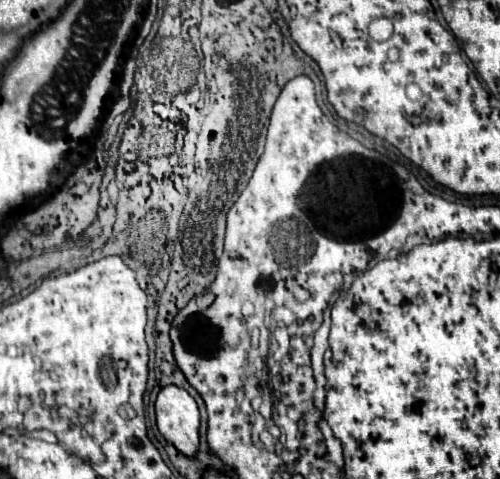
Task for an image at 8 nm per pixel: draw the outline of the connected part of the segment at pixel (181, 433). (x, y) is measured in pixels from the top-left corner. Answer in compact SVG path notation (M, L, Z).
M170 384L160 390L156 398L156 426L166 442L172 442L182 454L196 454L200 412L196 400L184 388Z

